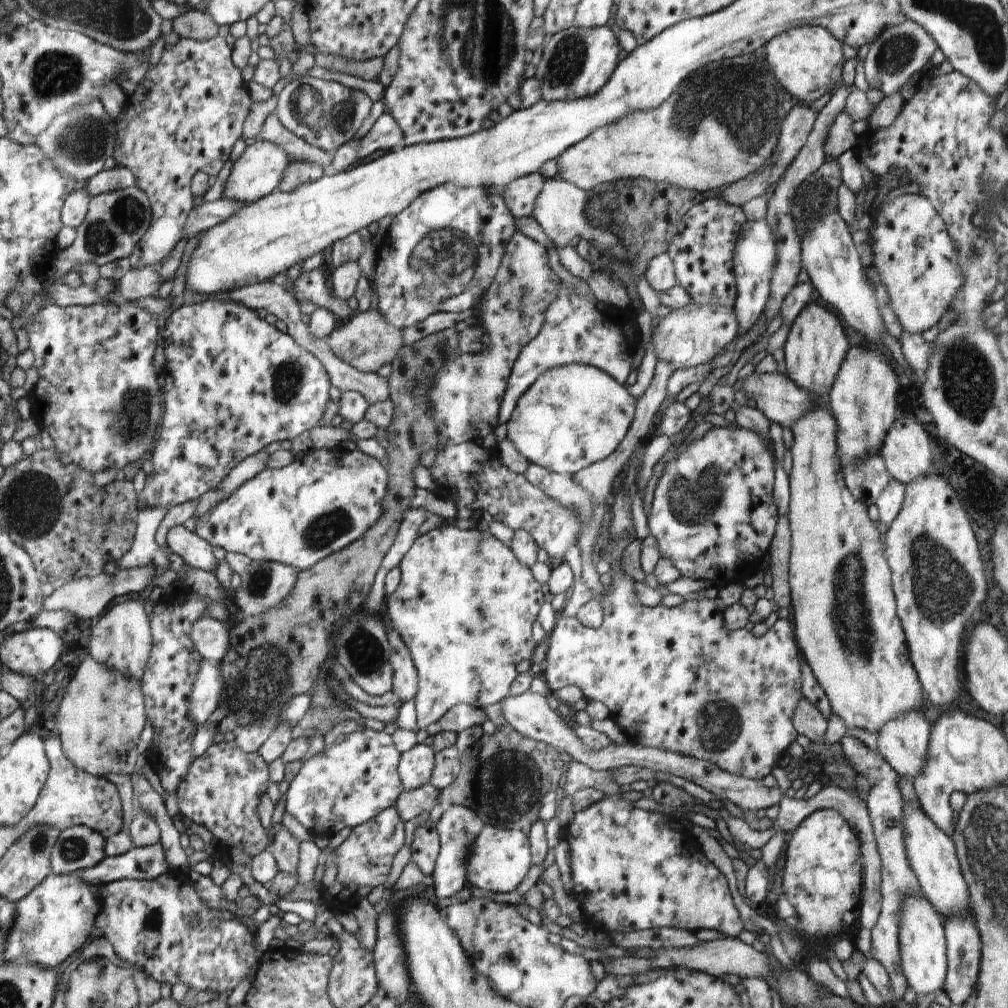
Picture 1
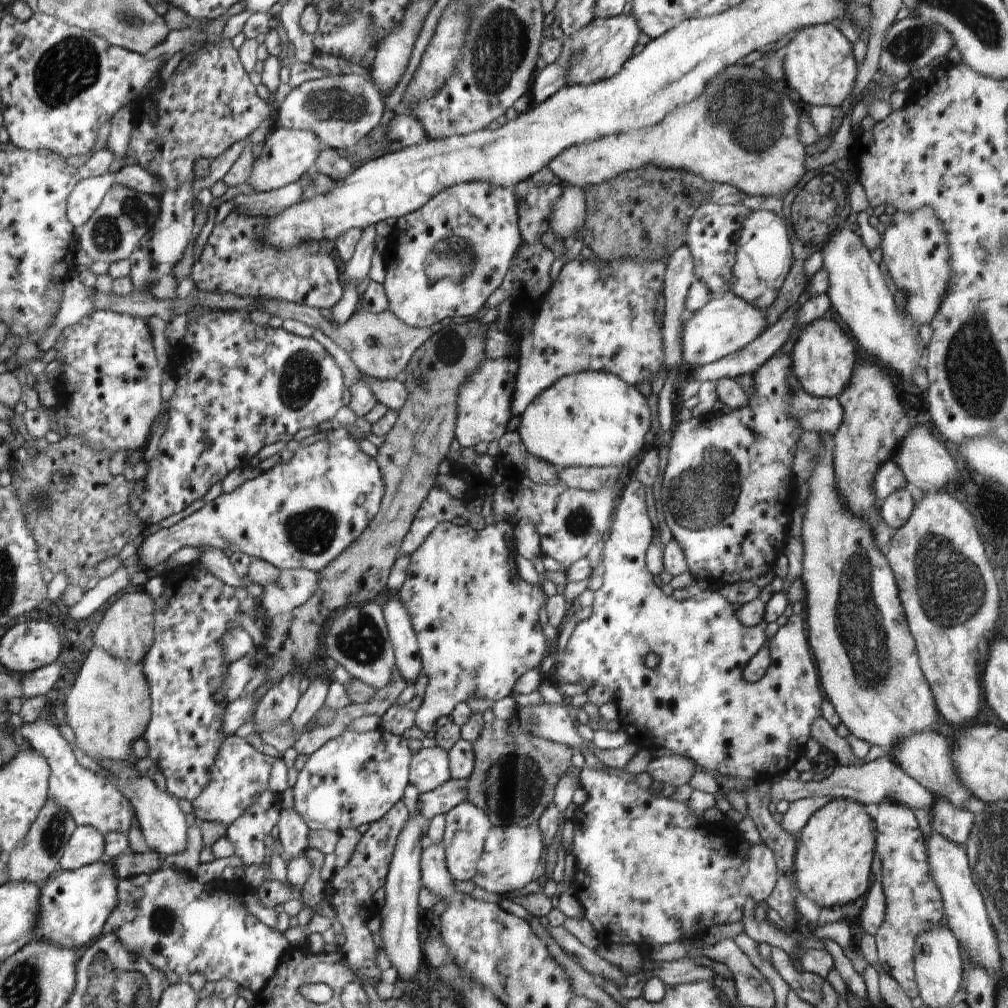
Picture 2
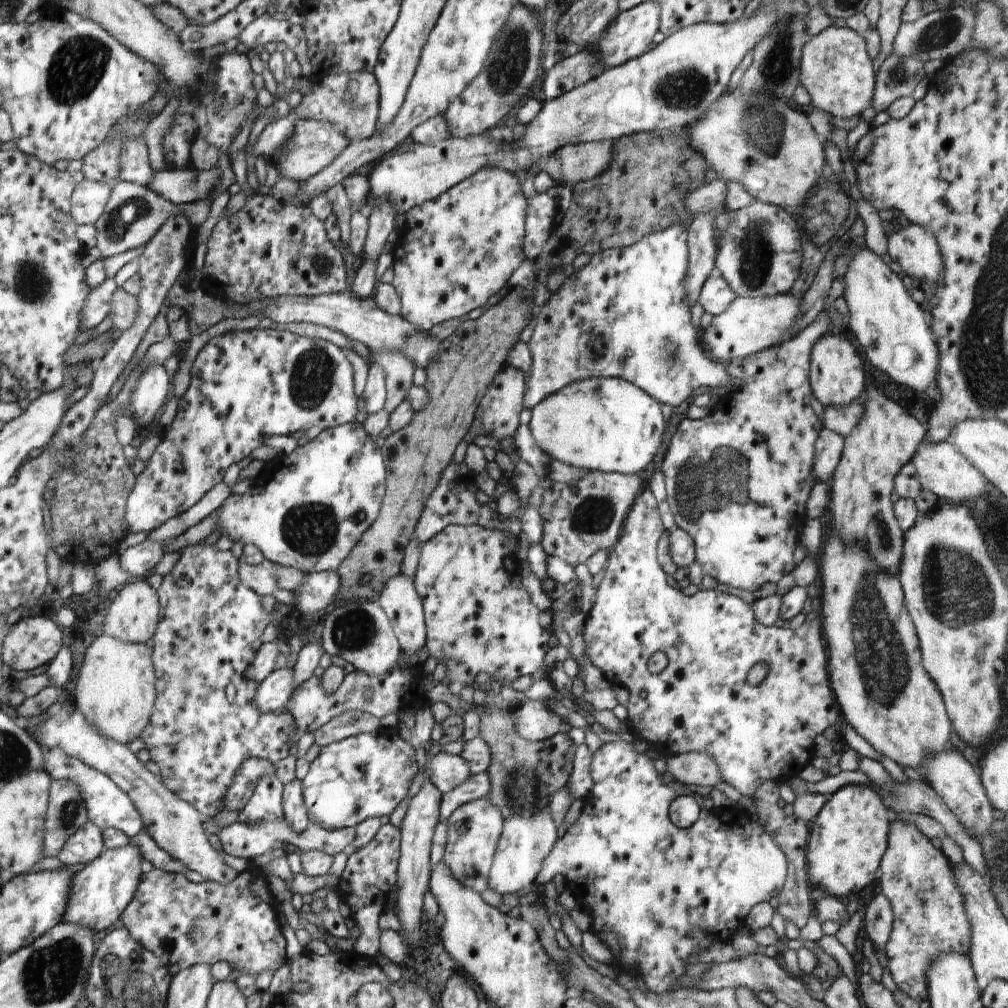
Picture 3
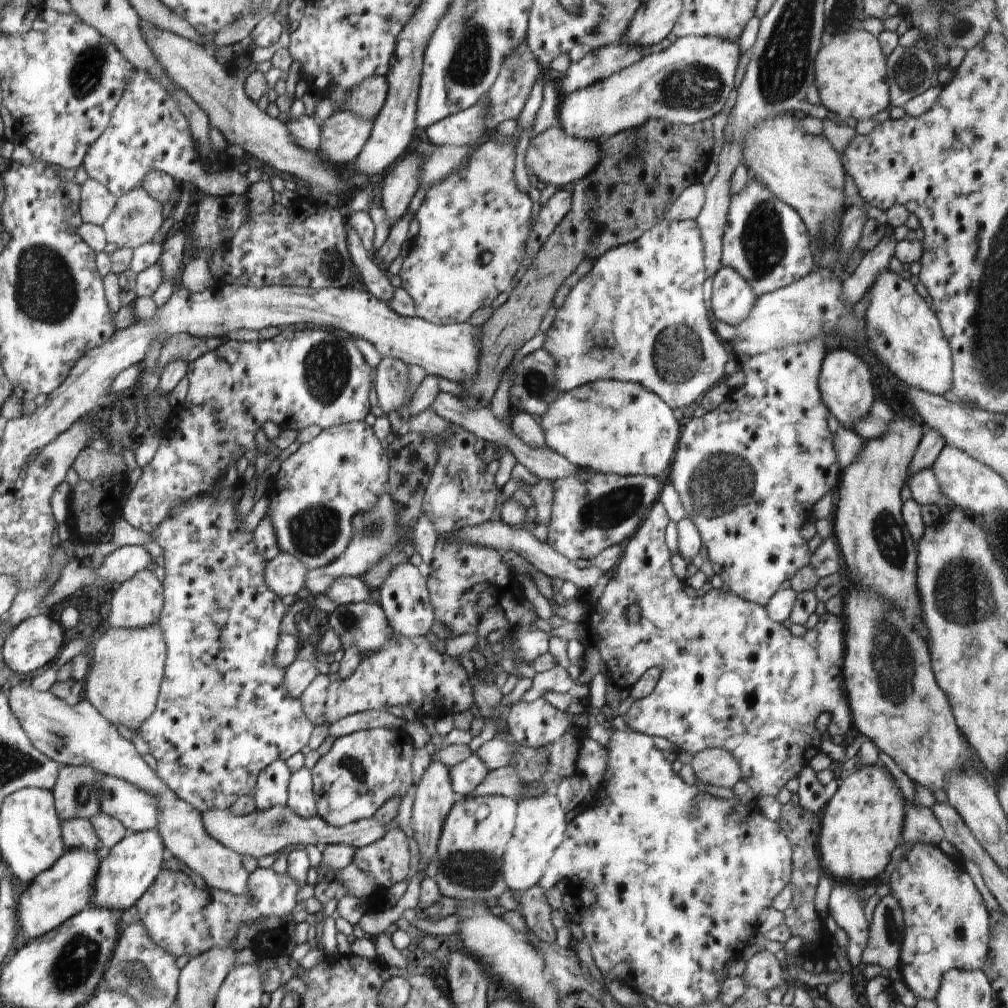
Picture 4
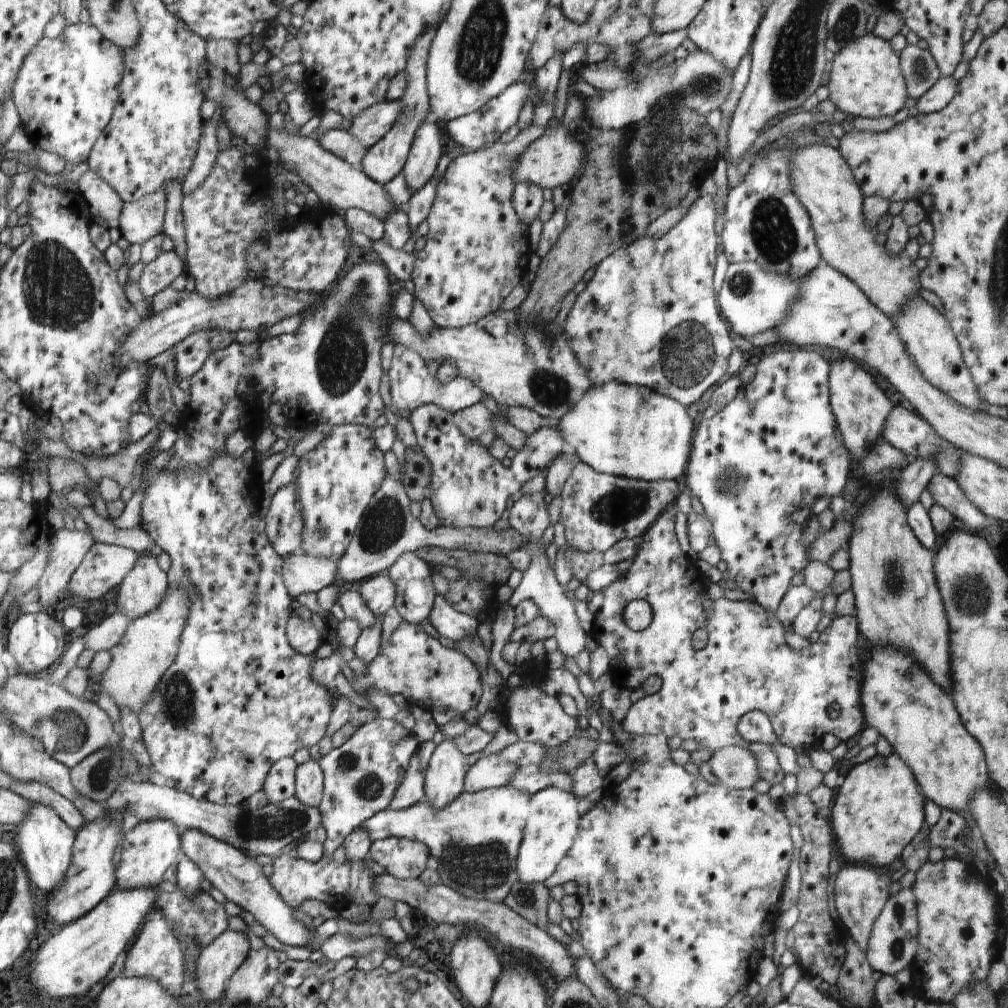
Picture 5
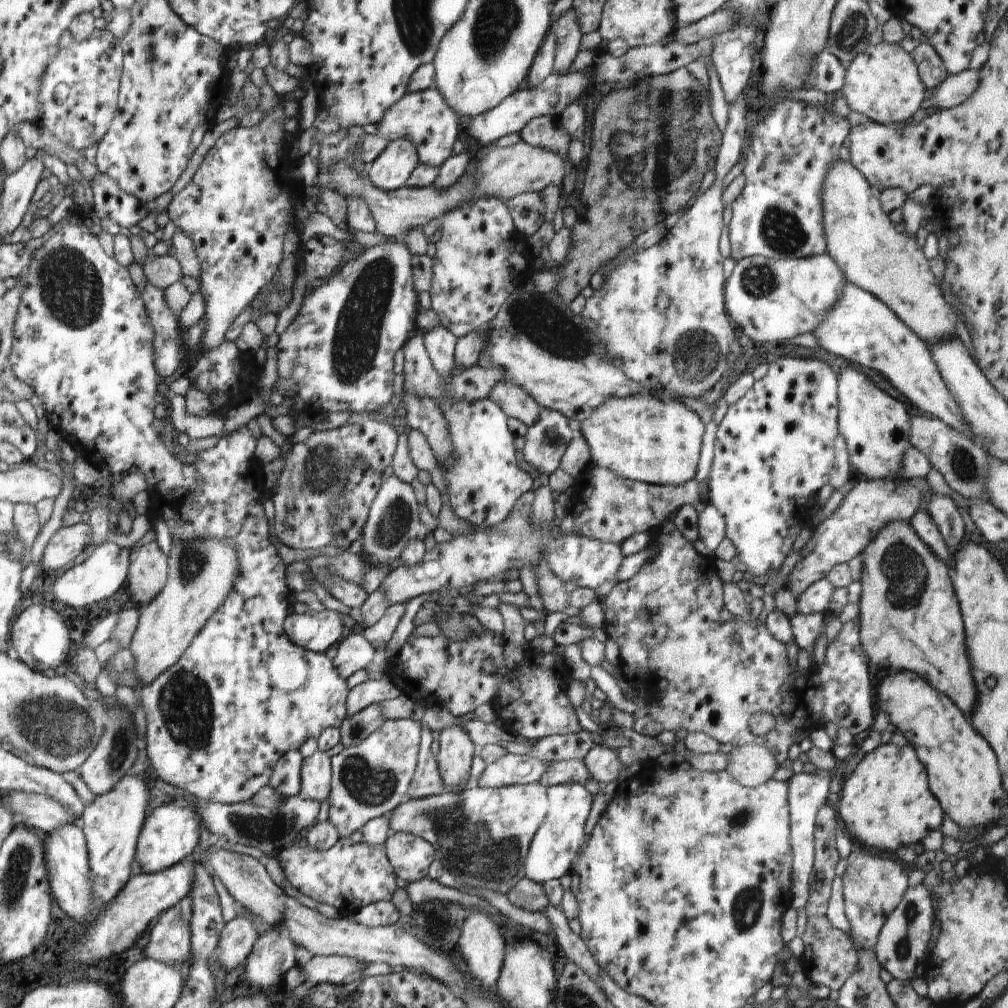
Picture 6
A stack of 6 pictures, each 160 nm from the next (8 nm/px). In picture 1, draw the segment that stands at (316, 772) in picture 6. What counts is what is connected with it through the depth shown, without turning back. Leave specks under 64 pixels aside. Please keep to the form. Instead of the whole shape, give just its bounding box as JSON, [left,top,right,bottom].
[270,825,300,875]

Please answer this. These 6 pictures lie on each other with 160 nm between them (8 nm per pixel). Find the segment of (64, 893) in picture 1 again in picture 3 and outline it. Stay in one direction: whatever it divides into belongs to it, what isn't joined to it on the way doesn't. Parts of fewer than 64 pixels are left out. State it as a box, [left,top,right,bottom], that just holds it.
[62,843,143,932]

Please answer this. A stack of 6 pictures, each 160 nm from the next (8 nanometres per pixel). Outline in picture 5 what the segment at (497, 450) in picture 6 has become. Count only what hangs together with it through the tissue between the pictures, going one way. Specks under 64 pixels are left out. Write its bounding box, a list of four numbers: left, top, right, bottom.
[453,401,497,448]

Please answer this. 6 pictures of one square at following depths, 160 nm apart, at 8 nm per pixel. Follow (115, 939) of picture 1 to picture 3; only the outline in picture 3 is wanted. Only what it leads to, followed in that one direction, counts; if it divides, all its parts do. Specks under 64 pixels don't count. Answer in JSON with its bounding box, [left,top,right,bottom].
[119,864,291,977]

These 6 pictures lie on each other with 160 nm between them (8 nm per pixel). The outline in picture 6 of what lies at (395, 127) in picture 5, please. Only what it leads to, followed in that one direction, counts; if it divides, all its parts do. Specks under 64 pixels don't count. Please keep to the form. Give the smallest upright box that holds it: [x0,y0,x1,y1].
[368,137,419,192]

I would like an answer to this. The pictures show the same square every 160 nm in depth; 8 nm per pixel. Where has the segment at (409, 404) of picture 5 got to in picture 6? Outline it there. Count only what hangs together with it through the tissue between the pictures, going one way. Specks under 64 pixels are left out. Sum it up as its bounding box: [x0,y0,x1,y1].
[403,332,505,406]

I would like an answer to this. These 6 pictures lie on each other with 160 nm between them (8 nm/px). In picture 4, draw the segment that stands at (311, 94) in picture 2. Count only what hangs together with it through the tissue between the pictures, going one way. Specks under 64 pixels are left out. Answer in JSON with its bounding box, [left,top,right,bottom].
[341,75,388,120]

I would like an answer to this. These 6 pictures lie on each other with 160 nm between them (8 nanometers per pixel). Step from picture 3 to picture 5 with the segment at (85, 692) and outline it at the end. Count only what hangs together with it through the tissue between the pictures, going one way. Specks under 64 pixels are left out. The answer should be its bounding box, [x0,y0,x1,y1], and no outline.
[102,587,189,715]

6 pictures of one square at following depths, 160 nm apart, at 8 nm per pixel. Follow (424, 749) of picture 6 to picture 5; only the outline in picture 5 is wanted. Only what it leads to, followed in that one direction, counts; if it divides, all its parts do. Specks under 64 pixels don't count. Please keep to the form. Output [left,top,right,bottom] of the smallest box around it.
[388,757,424,811]

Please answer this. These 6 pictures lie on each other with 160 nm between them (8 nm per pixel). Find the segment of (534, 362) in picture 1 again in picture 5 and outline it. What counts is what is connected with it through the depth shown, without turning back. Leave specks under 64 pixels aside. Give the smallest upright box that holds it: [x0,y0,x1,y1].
[564,195,736,407]

